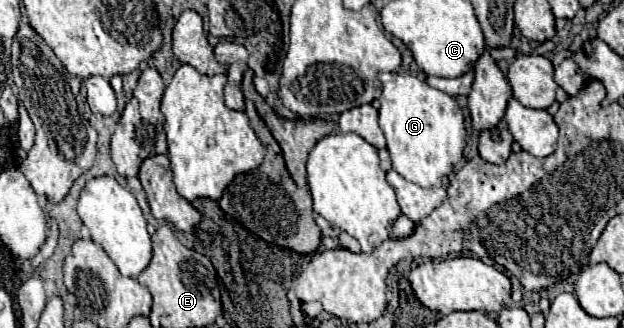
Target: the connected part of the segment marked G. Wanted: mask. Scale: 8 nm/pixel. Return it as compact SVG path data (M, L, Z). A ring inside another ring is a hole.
M382 72L378 78L382 82L380 128L388 142L392 168L422 188L440 186L442 178L462 160L466 146L462 108L452 96L428 86L412 74Z

